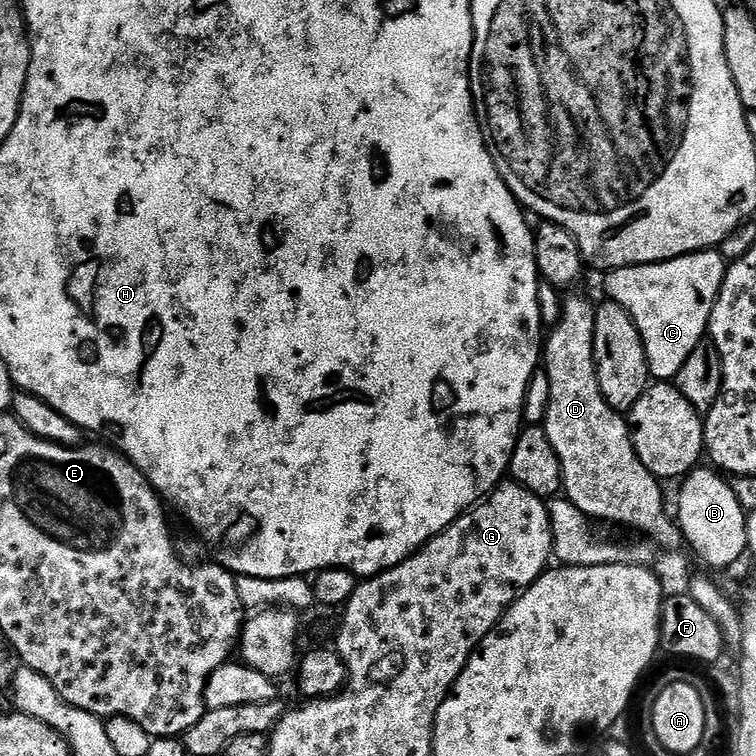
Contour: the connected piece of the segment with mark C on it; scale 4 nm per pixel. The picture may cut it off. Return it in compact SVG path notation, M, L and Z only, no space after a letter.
M719 251L692 252L688 256L679 256L673 260L663 260L660 264L635 264L625 268L613 268L607 273L604 288L607 299L613 300L638 326L638 334L644 343L648 359L648 374L656 382L675 381L678 370L690 354L709 335L708 323L712 321L712 311L724 281L726 262Z

